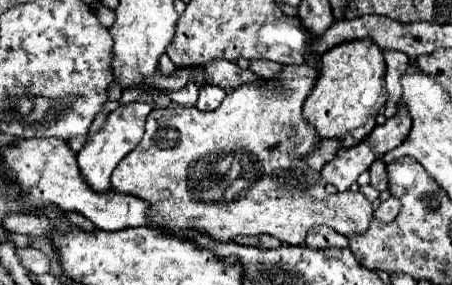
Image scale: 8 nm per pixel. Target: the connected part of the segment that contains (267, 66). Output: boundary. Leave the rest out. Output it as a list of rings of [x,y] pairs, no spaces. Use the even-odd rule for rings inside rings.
[[[249,60],[249,70],[259,78],[267,78],[267,76],[275,76],[281,70],[281,64],[269,60]]]

